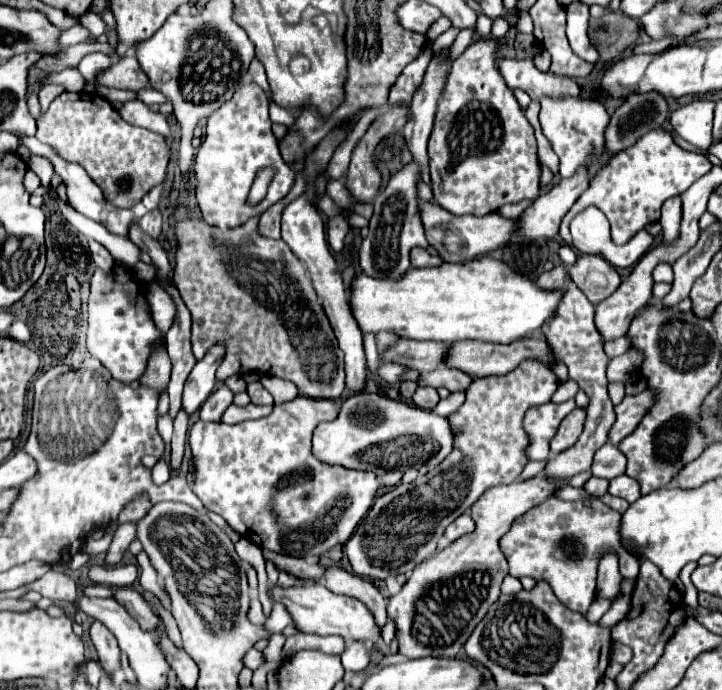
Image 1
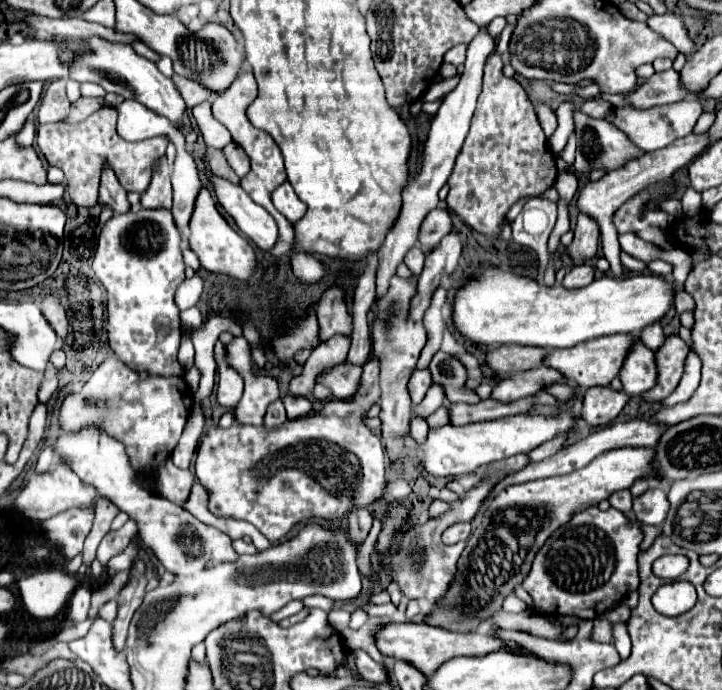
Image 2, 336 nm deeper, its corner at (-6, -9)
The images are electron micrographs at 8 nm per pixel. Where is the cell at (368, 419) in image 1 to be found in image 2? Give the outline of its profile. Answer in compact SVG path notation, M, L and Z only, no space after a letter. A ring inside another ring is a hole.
M560 412L556 418L544 418L544 416L506 416L498 420L488 422L474 422L466 426L454 426L446 424L440 428L430 428L428 436L422 444L418 444L410 434L404 436L404 448L414 454L414 460L432 476L460 476L474 472L476 468L520 454L530 452L538 444L554 438L560 432L570 432L576 426L576 420L568 416L566 412Z

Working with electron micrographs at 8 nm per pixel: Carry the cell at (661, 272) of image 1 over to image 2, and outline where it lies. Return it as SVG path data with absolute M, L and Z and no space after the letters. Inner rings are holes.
M688 188L682 196L682 208L684 208L684 216L686 218L694 218L702 206L700 206L700 194L694 192L694 188Z

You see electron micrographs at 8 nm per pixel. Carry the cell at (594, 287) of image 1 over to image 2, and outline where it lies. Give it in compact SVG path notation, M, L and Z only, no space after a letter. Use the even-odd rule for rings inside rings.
M582 264L582 266L574 266L562 280L562 286L566 288L578 288L578 286L588 286L594 280L596 272L592 268L592 264Z

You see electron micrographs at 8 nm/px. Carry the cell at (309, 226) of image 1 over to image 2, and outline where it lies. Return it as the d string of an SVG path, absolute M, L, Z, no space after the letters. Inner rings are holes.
M290 182L278 186L272 194L272 202L276 206L276 210L286 216L288 222L296 224L298 220L302 220L302 216L306 214L306 204L296 196L294 188L290 186Z

